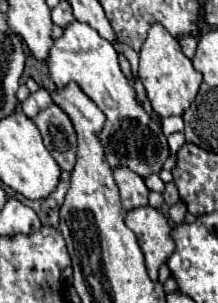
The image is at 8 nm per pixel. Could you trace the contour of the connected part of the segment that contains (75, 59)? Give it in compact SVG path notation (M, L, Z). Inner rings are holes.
M73 22L65 28L65 34L55 40L49 56L49 74L57 88L65 88L69 82L75 82L105 114L107 120L99 132L99 142L103 144L105 158L111 168L125 166L141 178L161 172L163 162L169 158L169 146L161 132L161 124L137 102L135 90L117 62L115 48L89 24Z

